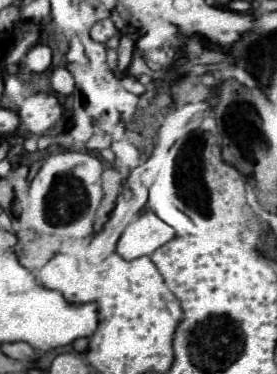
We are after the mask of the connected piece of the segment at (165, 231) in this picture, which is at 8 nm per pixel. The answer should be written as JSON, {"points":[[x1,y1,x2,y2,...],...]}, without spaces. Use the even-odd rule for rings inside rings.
{"points":[[143,211,125,227,117,243,117,253,123,259,137,259,151,255,173,237,175,229,171,225,161,221,153,211]]}

